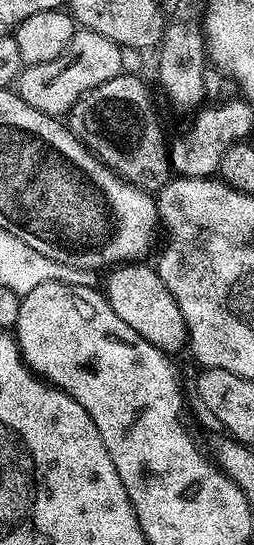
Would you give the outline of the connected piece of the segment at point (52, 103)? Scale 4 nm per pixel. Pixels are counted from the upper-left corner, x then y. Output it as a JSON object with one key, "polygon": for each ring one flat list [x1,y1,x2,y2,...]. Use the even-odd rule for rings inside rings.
{"polygon":[[76,28,69,39,65,51,57,55,57,59,49,59,49,63,37,63,24,68,19,74,17,92,29,107,37,107,45,115,59,119,71,112,78,101,90,89,96,89,101,83,120,76,123,69,124,50,113,39,105,39,105,35,97,35,97,31]]}

